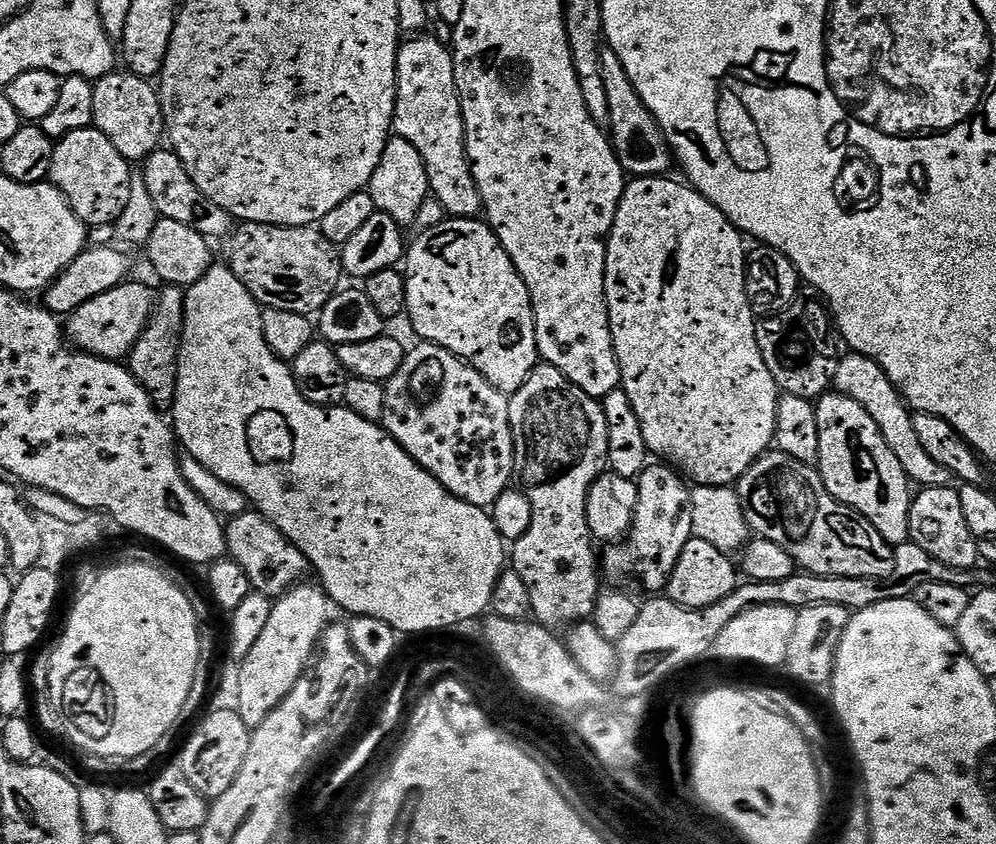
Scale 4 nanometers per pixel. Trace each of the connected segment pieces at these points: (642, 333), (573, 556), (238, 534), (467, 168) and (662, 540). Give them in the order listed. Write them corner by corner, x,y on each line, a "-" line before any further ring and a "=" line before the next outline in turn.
637,176
629,179
614,218
614,226
608,235
608,253
604,271
604,297
608,303
608,324
612,328
612,341
620,367
622,387
634,406
642,426
642,438
646,438
649,453
656,452
661,461
675,466
689,481
697,485
726,488
735,485
750,470
750,466
759,456
773,447
776,438
776,411
780,405
780,396
774,378
762,358
762,350
756,337
757,317
752,303
746,294
744,262
746,259
745,237
729,222
726,214
718,210
706,197
687,183
679,184
663,176
=
540,362
520,389
511,393
510,426
516,447
515,475
534,510
530,530
526,530
526,534
511,545
510,566
522,577
522,582
526,582
526,590
530,590
535,623
556,630
559,624
571,626
587,621
595,613
596,600
602,591
598,548
596,552
597,545
586,518
586,506
590,486
594,486
597,478
605,472
608,459
608,431
603,403
574,386
574,382
570,382
570,378
566,378
553,364
=
249,510
240,516
233,516
227,521
224,529
226,542
228,543
228,556
242,570
246,570
246,578
250,578
253,592
261,592
273,598
279,598
288,591
295,588
297,584
305,579
304,576
310,572
310,565
306,554
274,526
274,522
267,520
261,512
=
416,34
405,39
398,50
396,59
396,109
392,119
392,131
406,138
422,154
422,162
428,171
428,187
434,200
445,208
449,217
457,220
470,220
482,212
480,191
474,182
472,164
468,161
468,151
464,145
464,119
460,95
456,85
456,67
452,61
449,45
435,40
429,34
=
649,463
638,478
636,518
632,521
623,542
605,547
608,548
605,552
603,549
603,571
608,571
616,580
624,580
627,576
640,576
645,590
648,591
646,593
663,593
668,587
674,566
690,539
693,539
692,493
685,477
667,463

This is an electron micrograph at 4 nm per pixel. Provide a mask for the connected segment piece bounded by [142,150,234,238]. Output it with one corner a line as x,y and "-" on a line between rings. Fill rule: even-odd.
154,151
149,154
147,160
143,161
142,168
144,168
142,169
143,175
148,181
150,198
154,198
154,206
159,210
163,219
182,222
182,226
190,226
198,230
198,234
209,238
224,235
227,237
233,231
233,217
229,216
226,210
222,210
218,202
208,200
206,194
198,190
194,178
190,178
186,166
176,157
175,152

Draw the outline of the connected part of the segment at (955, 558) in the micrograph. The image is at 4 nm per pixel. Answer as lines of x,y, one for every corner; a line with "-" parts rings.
952,486
920,488
913,495
908,538
911,543
922,546
930,558
938,558
938,562
951,568
972,570
980,560
978,537
972,533
970,526
966,526
966,514
962,514
962,498

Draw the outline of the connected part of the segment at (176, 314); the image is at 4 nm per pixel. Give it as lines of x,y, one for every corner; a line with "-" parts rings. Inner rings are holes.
168,286
163,289
165,292
161,294
159,293
158,299
154,304
154,311
152,316
148,320
148,325
146,326
146,330
140,335
138,338
138,342
132,348
131,356
127,357
126,364
127,367
131,368
132,373
134,374
134,378
139,382
139,384
144,387
148,393
150,394
150,398
153,402
156,403
157,408
161,410
168,410
172,407
172,399
176,396
176,375
178,374
178,366
180,365
180,336
184,332
184,294
185,289
177,288
175,286

